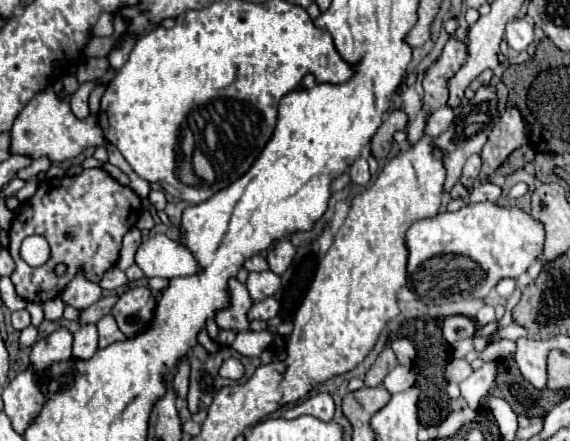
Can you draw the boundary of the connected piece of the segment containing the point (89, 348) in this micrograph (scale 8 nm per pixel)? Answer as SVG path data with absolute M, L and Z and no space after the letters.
M81 325L79 331L75 331L75 339L73 339L73 355L77 359L91 359L97 351L97 341L99 341L99 333L97 333L97 325Z

